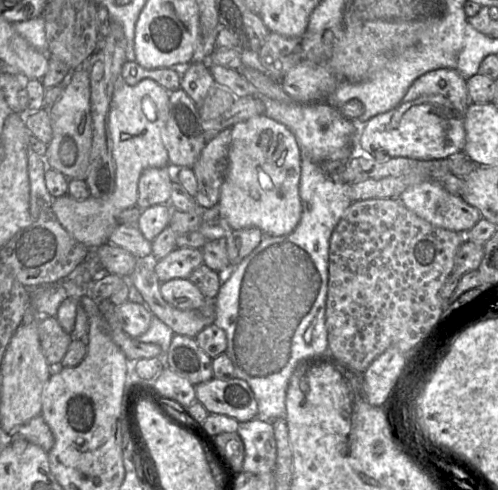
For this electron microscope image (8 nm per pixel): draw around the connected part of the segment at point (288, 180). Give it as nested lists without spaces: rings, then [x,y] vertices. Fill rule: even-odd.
[[[257,115],[231,127],[228,166],[219,196],[219,216],[231,230],[257,227],[264,235],[291,233],[302,215],[299,196],[301,150],[293,132],[284,124]]]

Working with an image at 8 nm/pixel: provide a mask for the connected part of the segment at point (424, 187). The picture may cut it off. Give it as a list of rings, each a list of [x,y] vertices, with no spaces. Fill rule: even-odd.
[[[428,180],[412,185],[398,199],[432,225],[459,234],[466,234],[482,219],[477,208],[449,193],[438,181]]]

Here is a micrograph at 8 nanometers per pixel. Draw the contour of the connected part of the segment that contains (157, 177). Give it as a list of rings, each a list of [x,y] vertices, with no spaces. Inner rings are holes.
[[[170,166],[144,170],[138,182],[137,206],[144,210],[157,204],[170,204],[174,169]]]

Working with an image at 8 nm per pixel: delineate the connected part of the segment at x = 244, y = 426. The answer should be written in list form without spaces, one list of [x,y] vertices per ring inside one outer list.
[[[256,417],[241,422],[237,434],[244,444],[242,471],[252,474],[273,473],[277,450],[272,421]]]

